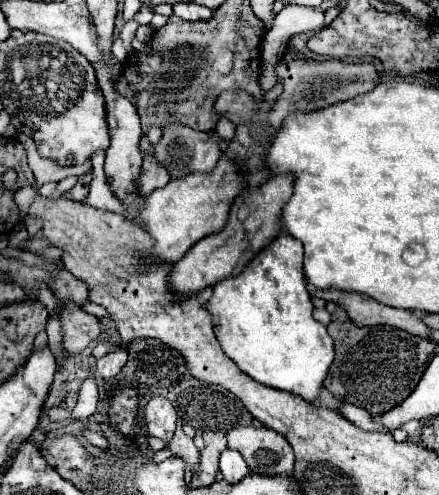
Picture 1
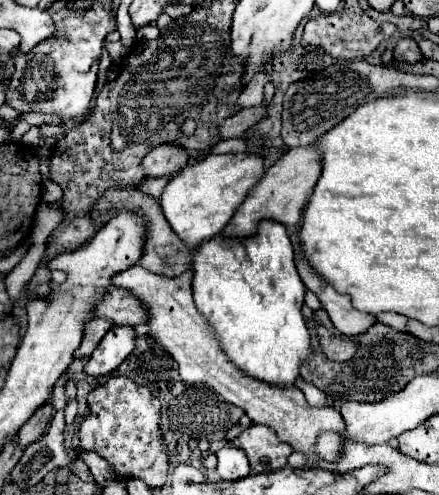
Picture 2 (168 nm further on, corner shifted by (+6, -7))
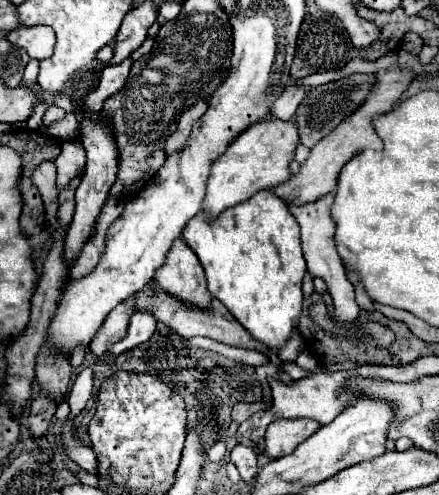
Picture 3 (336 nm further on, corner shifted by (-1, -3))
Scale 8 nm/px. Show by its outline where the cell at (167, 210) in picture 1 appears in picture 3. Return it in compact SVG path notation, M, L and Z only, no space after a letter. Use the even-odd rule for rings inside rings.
M294 118L288 122L282 120L264 120L246 128L244 134L236 136L226 152L216 158L210 166L210 176L206 182L206 196L202 200L202 212L208 220L218 218L226 208L236 206L264 188L272 188L290 178L288 164L294 158L298 144L298 130Z

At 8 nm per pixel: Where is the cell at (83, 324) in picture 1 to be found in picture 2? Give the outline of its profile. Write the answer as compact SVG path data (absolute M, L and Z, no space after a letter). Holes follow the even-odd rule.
M93 318L87 328L85 328L85 336L83 336L83 342L81 346L77 348L75 352L75 358L87 358L93 354L93 350L97 348L97 344L101 342L101 338L111 330L113 326L113 320L107 320L107 318Z

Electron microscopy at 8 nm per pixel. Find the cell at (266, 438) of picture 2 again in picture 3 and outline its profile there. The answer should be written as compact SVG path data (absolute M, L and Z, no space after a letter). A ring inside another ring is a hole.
M294 418L294 420L274 420L264 436L264 454L274 460L292 454L294 448L304 442L310 434L320 428L316 420Z

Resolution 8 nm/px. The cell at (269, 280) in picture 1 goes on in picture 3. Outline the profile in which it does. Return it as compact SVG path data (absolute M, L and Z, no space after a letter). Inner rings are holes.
M262 190L250 200L224 210L212 222L198 212L198 216L186 224L182 238L200 260L212 298L220 300L254 340L262 342L272 352L280 352L302 316L302 280L306 274L306 262L300 250L300 230L284 200L272 196L270 190Z

